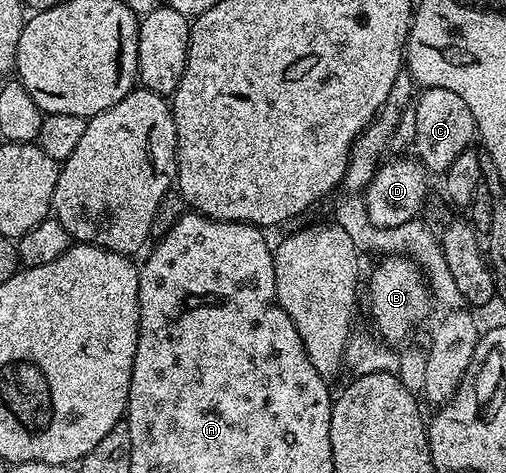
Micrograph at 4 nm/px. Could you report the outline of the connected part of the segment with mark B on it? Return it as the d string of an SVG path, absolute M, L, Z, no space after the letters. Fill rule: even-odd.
M389 255L381 260L384 261L368 280L368 312L372 315L373 326L380 331L381 341L404 340L415 330L416 323L429 315L426 296L430 289L424 274L405 257Z

